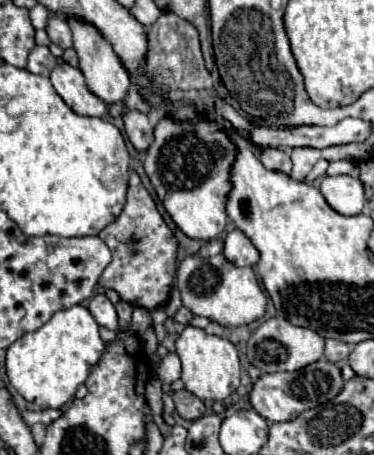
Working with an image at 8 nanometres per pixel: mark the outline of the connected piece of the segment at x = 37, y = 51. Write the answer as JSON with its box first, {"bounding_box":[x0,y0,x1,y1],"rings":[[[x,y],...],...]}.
{"bounding_box":[27,46,57,76],"rings":[[[35,46],[31,50],[31,56],[29,56],[29,64],[27,64],[27,70],[33,72],[33,74],[39,74],[39,76],[49,76],[51,70],[55,68],[57,60],[55,56],[49,52],[47,46]]]}

